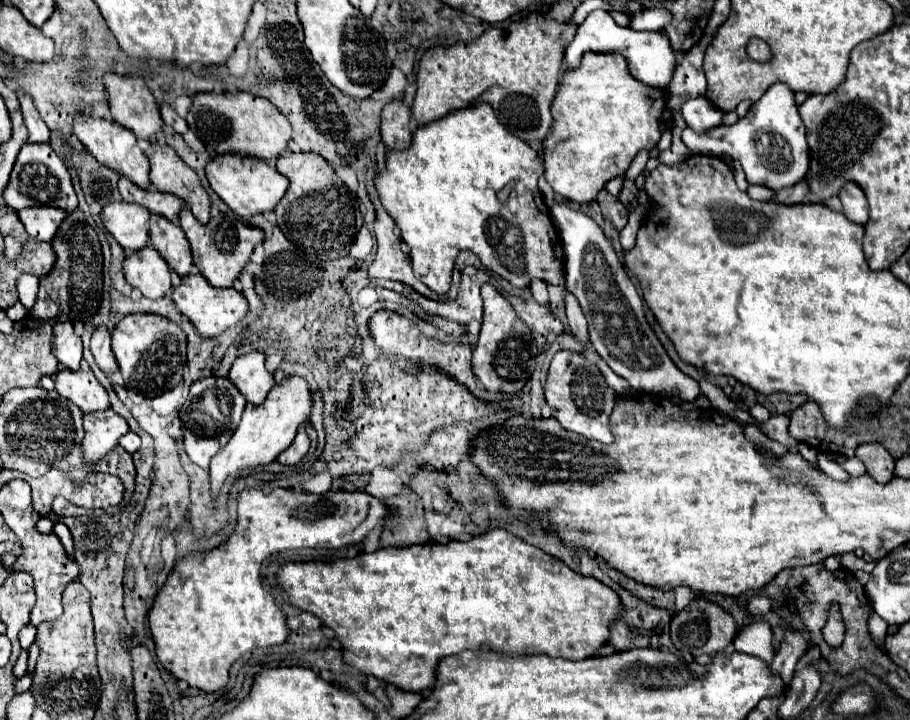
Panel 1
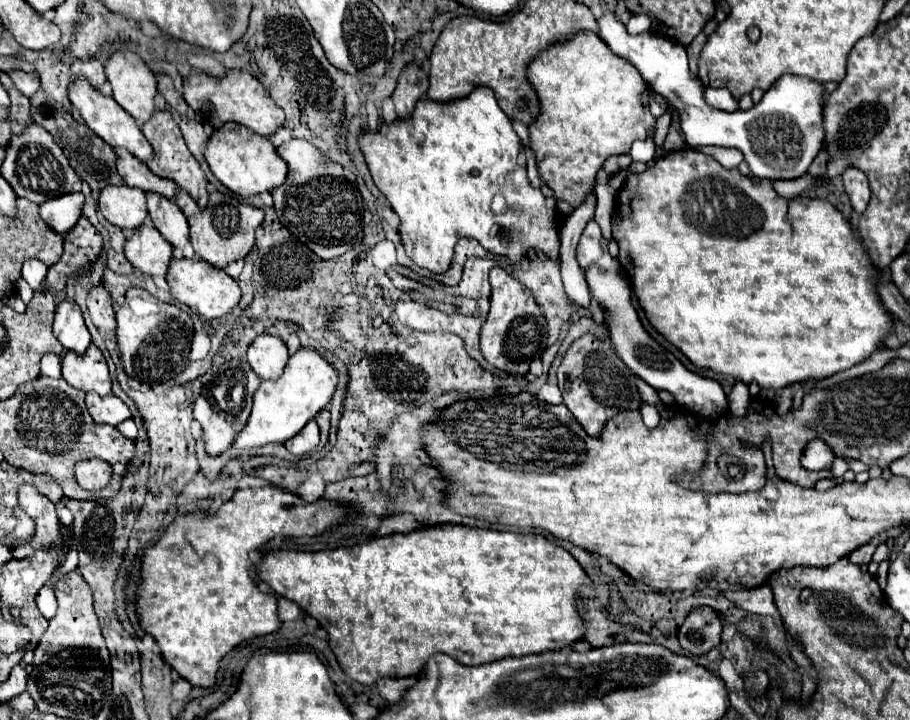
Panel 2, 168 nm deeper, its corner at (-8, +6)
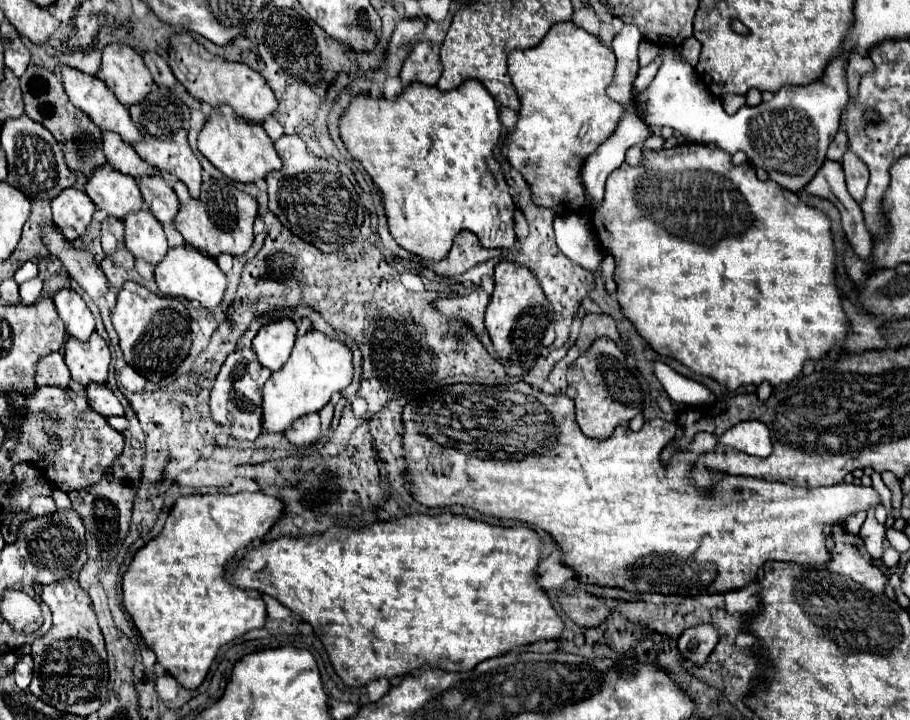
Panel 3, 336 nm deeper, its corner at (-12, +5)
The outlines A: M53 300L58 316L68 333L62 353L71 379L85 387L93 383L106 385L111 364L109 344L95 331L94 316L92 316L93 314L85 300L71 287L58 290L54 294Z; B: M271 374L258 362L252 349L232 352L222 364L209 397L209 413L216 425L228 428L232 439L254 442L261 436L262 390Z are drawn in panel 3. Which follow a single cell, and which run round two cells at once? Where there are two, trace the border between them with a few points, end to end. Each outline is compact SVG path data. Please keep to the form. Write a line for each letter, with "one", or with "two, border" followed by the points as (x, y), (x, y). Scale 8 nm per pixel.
A: two, border (94, 330), (88, 339), (83, 342), (68, 337)
B: one

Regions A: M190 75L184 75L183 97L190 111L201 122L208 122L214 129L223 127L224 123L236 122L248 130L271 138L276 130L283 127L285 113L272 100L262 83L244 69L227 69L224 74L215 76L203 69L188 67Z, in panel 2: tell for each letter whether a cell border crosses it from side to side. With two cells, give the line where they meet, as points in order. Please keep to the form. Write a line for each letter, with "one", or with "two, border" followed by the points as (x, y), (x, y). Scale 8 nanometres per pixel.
A: one

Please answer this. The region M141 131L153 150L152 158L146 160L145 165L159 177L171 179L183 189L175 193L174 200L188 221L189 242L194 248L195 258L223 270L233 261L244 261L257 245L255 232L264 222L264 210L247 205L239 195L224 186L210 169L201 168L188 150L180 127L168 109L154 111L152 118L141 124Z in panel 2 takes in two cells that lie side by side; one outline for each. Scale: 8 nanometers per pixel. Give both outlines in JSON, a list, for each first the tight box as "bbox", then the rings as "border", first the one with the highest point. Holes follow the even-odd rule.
[{"bbox":[141,109,208,209],"border":[[[167,109],[165,111],[154,111],[152,118],[147,123],[141,124],[141,131],[150,143],[153,154],[152,158],[146,160],[145,165],[159,177],[171,179],[174,183],[186,191],[192,197],[200,209],[205,209],[208,203],[208,180],[205,171],[194,158],[183,139],[182,132],[173,115]]]},{"bbox":[174,169,265,270],"border":[[[210,169],[203,170],[208,180],[208,203],[205,209],[200,209],[194,199],[183,190],[175,193],[174,200],[188,221],[189,242],[194,248],[195,258],[203,259],[213,267],[224,270],[233,261],[244,261],[251,254],[251,249],[257,245],[255,232],[263,224],[265,214],[263,209],[244,203]]]}]

